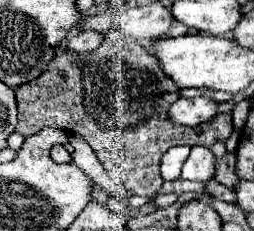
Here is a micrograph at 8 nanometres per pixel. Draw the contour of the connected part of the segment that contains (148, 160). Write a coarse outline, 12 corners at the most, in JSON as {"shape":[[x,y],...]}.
{"shape":[[138,41],[60,49],[16,89],[22,137],[80,135],[128,195],[154,197],[178,87]]}

